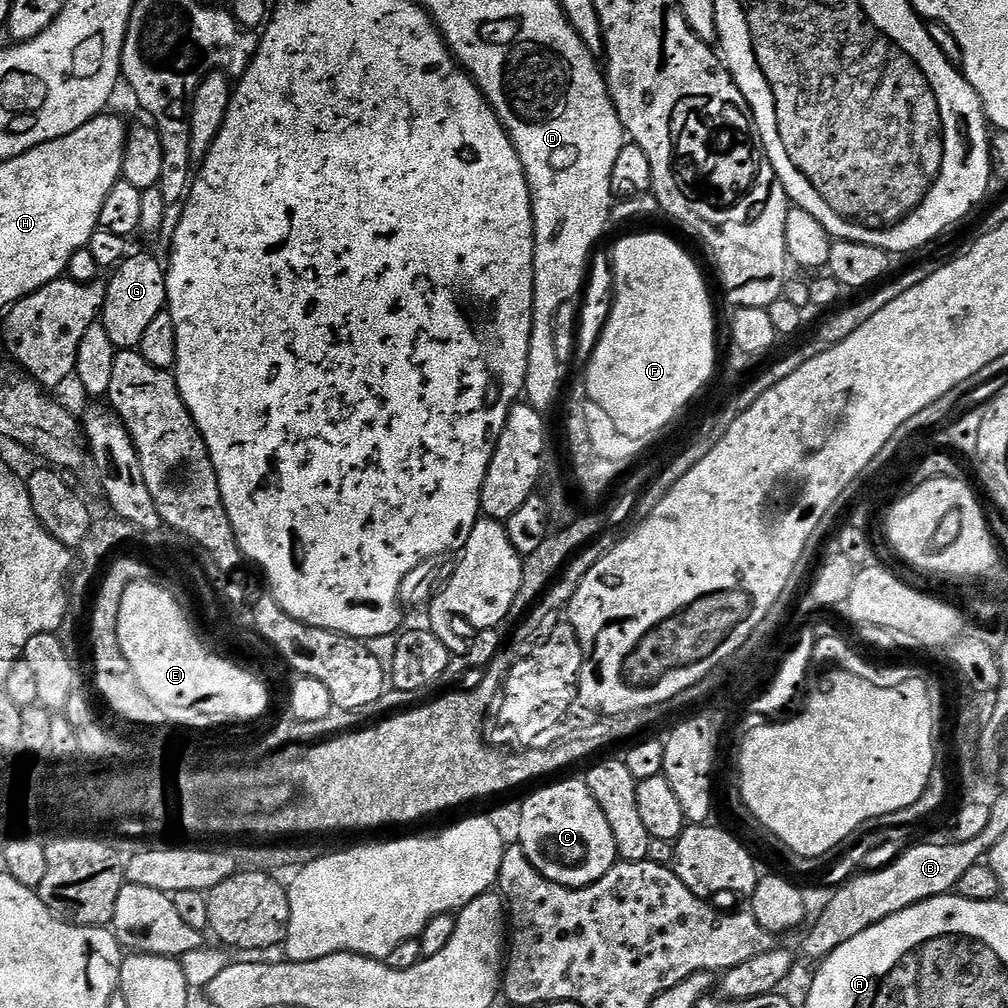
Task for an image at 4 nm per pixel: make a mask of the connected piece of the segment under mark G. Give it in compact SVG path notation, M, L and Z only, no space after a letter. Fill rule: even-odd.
M129 254L121 264L116 265L111 276L112 281L107 281L104 294L102 313L104 329L106 334L110 334L110 342L114 342L116 349L139 349L146 326L160 312L165 311L168 302L168 291L166 290L168 278L165 265L161 261L159 264L152 256Z

